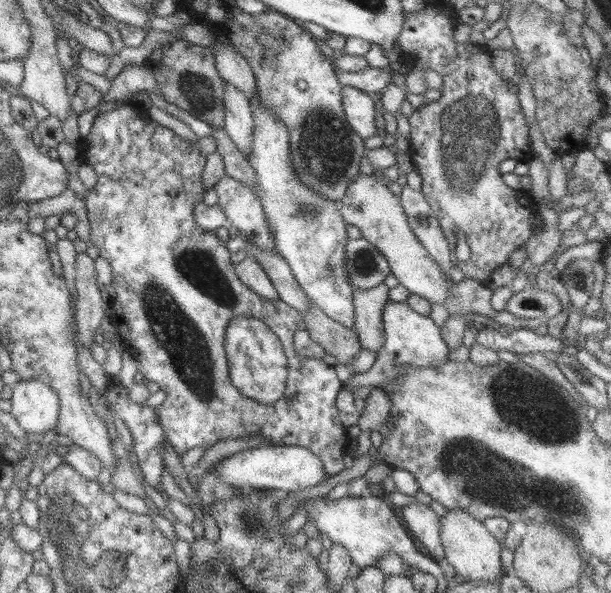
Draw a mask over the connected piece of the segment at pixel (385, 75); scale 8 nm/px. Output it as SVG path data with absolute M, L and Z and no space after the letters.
M367 67L359 72L338 71L337 80L341 86L351 86L365 94L379 94L391 82L392 71L389 68Z

